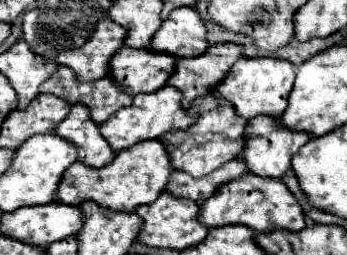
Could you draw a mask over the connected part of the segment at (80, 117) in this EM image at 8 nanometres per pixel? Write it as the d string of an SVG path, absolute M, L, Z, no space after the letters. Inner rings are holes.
M71 105L71 113L57 125L55 133L75 145L79 163L87 167L103 167L115 157L109 143L99 135L99 127L89 119L89 109L85 105Z

